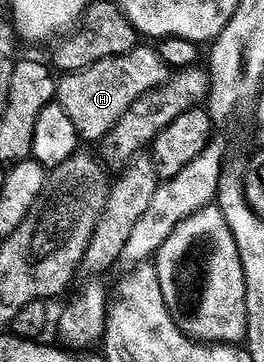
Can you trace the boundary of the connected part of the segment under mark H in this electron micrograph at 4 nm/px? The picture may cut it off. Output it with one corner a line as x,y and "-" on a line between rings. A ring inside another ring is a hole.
139,45
123,55
96,61
96,65
82,71
63,74
57,80
56,102
72,117
72,123
85,142
86,139
90,143
97,139
99,142
105,140
106,134
117,125
120,117
124,117
124,113
128,113
128,109
132,109
144,93
156,89
167,78
168,66
157,50
153,46

